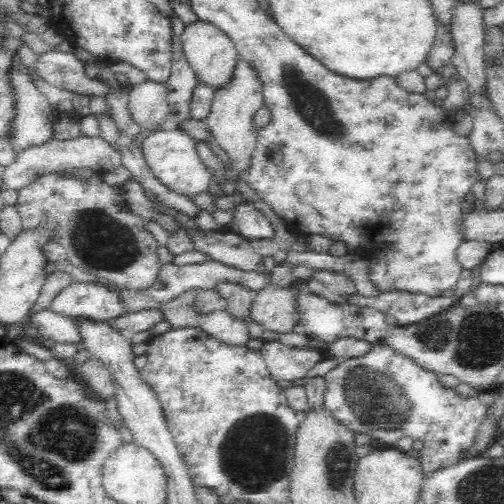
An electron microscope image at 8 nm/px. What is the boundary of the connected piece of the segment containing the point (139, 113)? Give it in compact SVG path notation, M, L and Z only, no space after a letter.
M155 81L129 86L126 110L130 120L143 131L162 128L170 114L166 95L166 86Z

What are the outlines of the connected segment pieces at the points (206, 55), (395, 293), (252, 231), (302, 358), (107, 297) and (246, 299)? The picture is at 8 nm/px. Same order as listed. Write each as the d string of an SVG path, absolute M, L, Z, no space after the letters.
M195 22L184 30L182 45L184 45L184 54L195 72L198 82L206 84L215 92L230 87L234 81L236 66L238 66L240 58L235 44L224 32L207 23Z
M393 288L373 294L368 306L392 316L398 325L409 325L444 311L452 304L454 300L446 296Z
M240 204L236 208L233 229L234 232L240 233L249 240L266 239L274 241L274 236L276 236L273 222L252 204Z
M266 340L258 351L275 381L303 378L321 360L319 351L291 347L276 341Z
M71 281L48 301L46 310L77 323L106 322L126 310L118 292L92 283Z
M220 282L215 286L217 293L225 300L224 310L234 318L252 322L251 308L257 291L242 288L238 284Z

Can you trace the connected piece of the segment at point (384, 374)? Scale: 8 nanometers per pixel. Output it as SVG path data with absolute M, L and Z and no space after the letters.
M376 346L368 354L356 358L342 359L324 374L325 387L323 405L332 411L341 422L355 432L364 432L382 442L396 442L402 436L410 436L424 443L422 451L423 472L428 476L432 472L456 464L465 458L465 451L470 448L478 428L484 420L488 406L480 403L478 397L464 398L438 384L435 372L420 368L413 360L396 354L391 348Z

